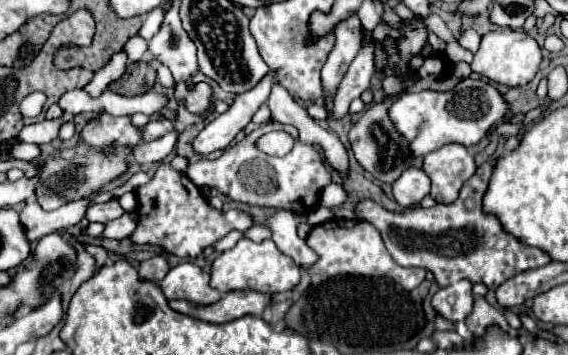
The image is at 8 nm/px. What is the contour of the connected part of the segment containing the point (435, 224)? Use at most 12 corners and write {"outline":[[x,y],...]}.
{"outline":[[521,123],[495,127],[493,157],[449,205],[357,219],[381,231],[399,265],[495,291],[551,257],[485,213],[495,163]]}

